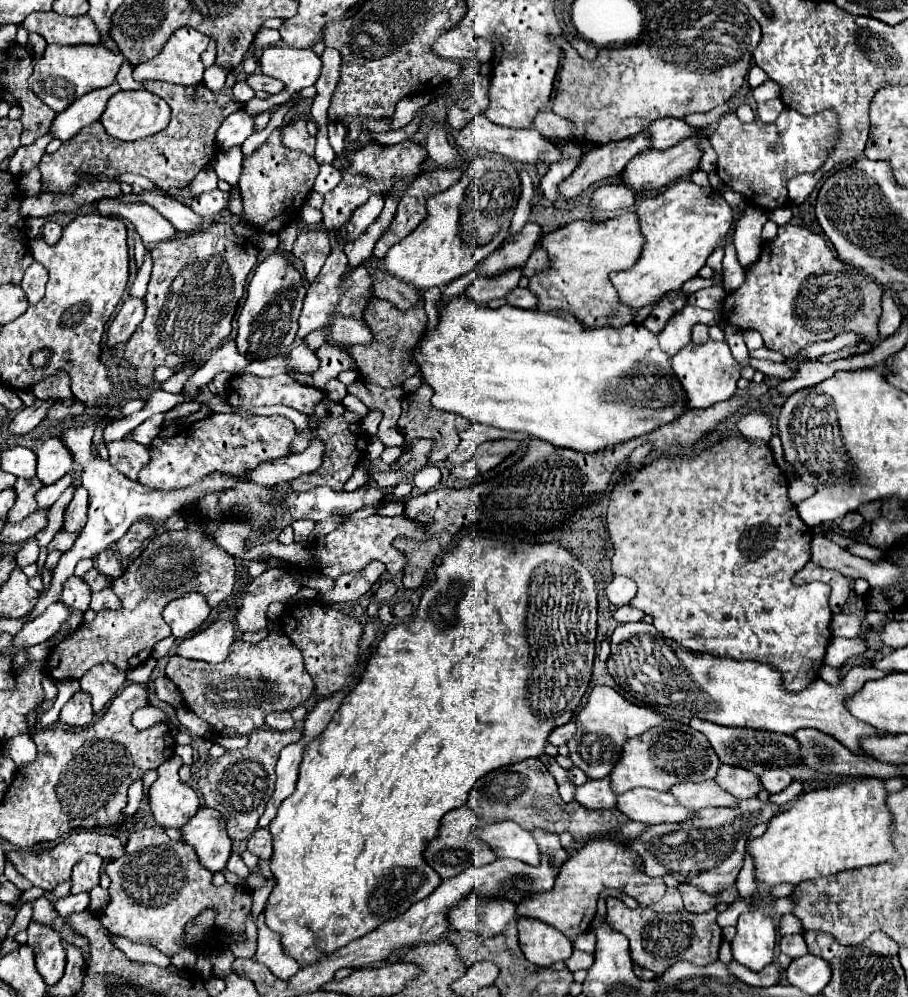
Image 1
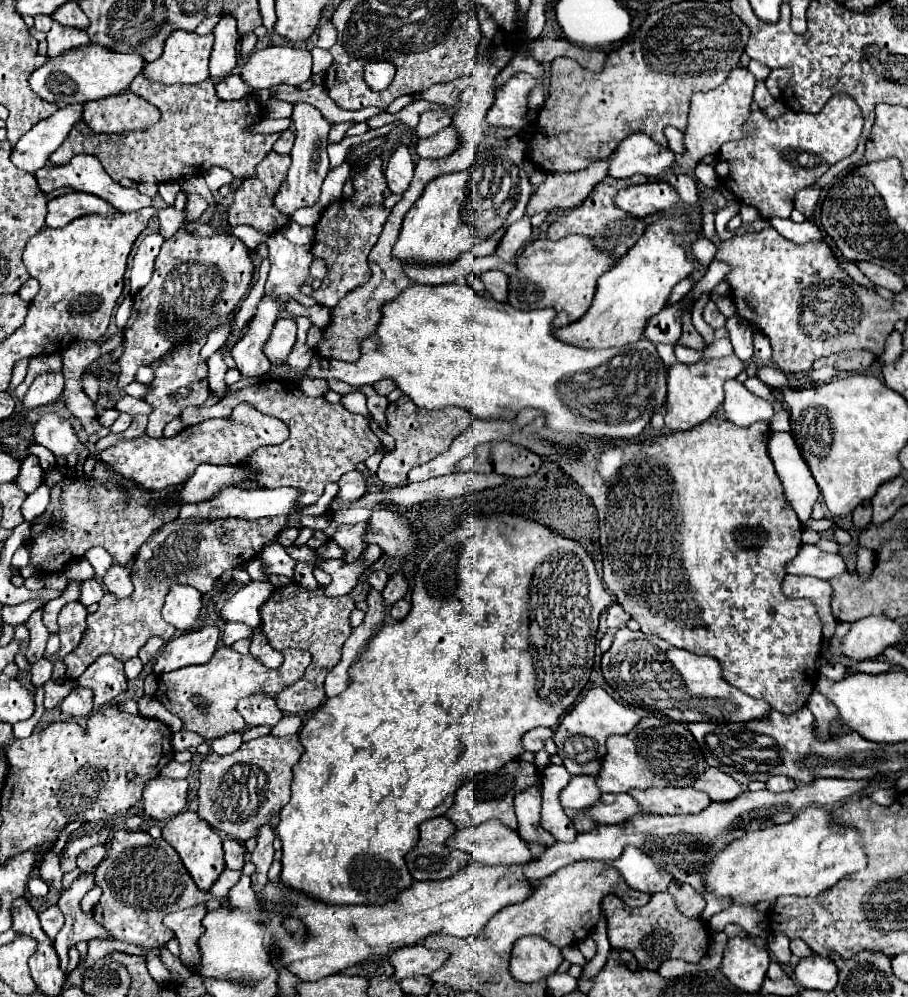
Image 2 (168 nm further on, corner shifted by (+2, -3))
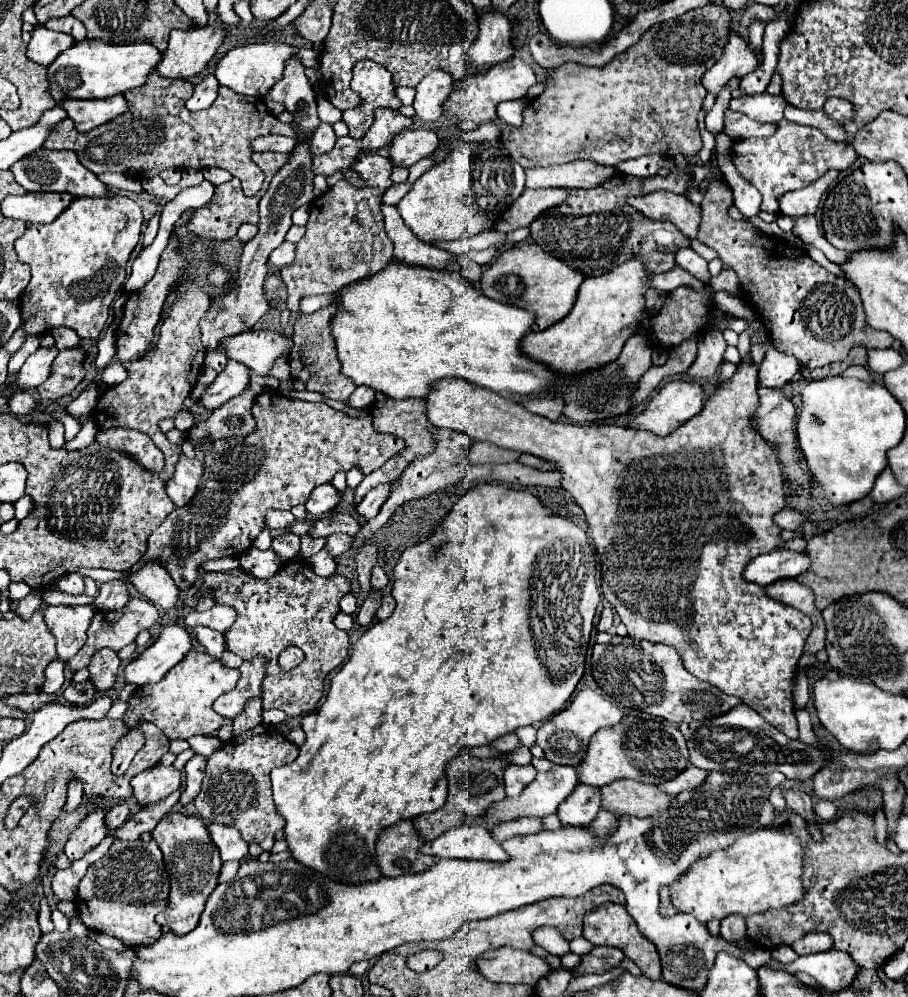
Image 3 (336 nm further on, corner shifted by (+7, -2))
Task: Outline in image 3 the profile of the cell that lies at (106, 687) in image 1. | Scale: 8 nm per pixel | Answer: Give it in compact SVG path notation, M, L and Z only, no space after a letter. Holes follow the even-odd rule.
M100 649L92 655L88 671L90 671L90 681L94 683L98 693L106 693L108 689L114 687L118 679L118 669L120 669L120 659L116 651Z

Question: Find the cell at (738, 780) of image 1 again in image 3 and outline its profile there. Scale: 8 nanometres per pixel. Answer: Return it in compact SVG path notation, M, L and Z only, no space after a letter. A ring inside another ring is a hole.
M690 765L686 771L682 771L682 775L678 775L678 779L672 779L670 783L664 783L662 789L670 791L672 795L678 795L682 791L692 791L696 787L700 787L706 781L708 773L704 769L698 769L694 765Z

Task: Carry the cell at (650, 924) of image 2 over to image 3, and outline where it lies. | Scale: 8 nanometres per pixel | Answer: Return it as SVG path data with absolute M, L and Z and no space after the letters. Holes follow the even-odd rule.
M604 903L604 905L588 911L586 919L584 919L584 933L582 935L594 945L608 945L608 947L622 949L622 953L628 959L632 959L642 969L642 973L646 977L650 977L650 979L660 979L662 977L660 955L658 955L656 945L638 931L638 927L636 927L634 919L630 917L630 913L626 911L626 907L614 905L614 903Z

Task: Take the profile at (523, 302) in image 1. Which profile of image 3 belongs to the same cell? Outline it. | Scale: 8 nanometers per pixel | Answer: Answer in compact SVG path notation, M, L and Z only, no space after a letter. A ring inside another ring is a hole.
M460 255L460 257L458 257L458 263L460 263L460 267L462 267L460 273L462 273L470 283L474 283L474 285L478 287L484 269L482 269L478 263L474 263L468 255Z

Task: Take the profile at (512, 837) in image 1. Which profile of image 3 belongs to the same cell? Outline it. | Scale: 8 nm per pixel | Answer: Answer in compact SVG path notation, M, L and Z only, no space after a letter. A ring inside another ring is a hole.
M462 825L446 831L434 841L428 841L422 847L422 853L442 857L442 859L480 859L480 861L508 861L510 855L502 849L502 843L494 839L494 835L482 825Z

